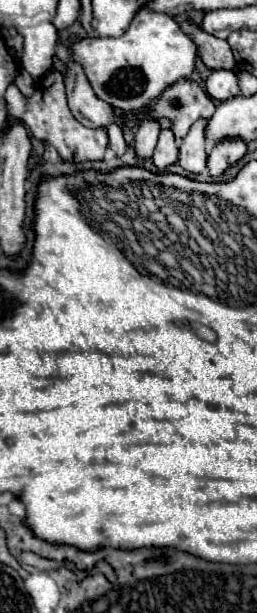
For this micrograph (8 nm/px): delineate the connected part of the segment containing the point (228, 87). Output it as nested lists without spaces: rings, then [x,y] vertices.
[[[213,70],[205,80],[205,88],[207,88],[209,96],[219,102],[233,98],[241,92],[239,84],[237,84],[237,76],[231,70]]]

